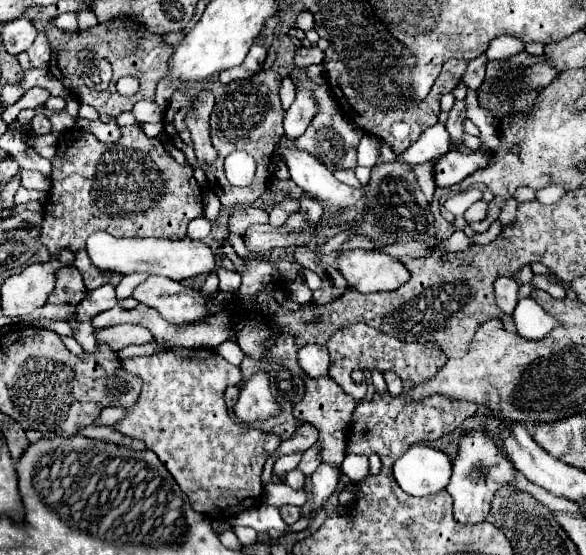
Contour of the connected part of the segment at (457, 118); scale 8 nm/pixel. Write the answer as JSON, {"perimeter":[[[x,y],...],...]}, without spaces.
{"perimeter":[[[456,101],[452,111],[448,113],[448,121],[446,121],[446,129],[448,129],[450,139],[454,141],[456,147],[464,146],[462,141],[464,119],[466,119],[466,115],[464,115],[464,101]]]}

